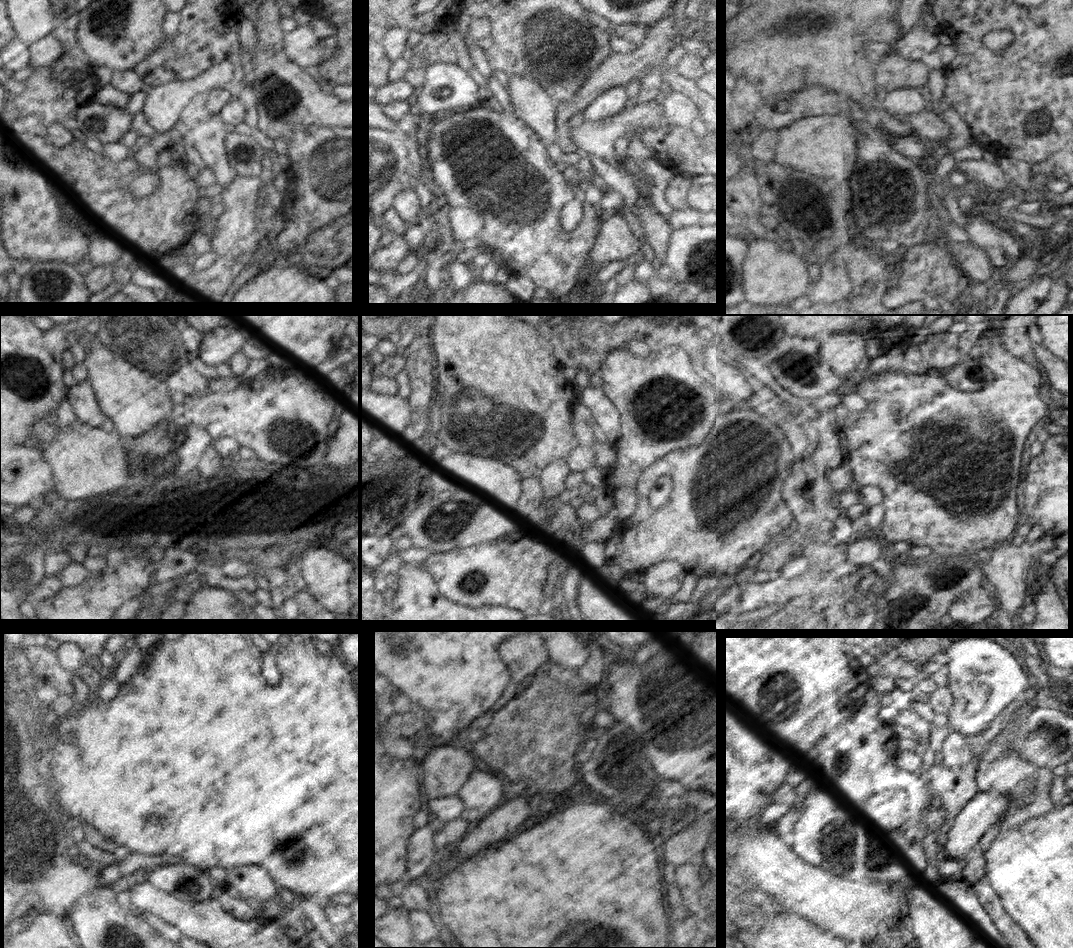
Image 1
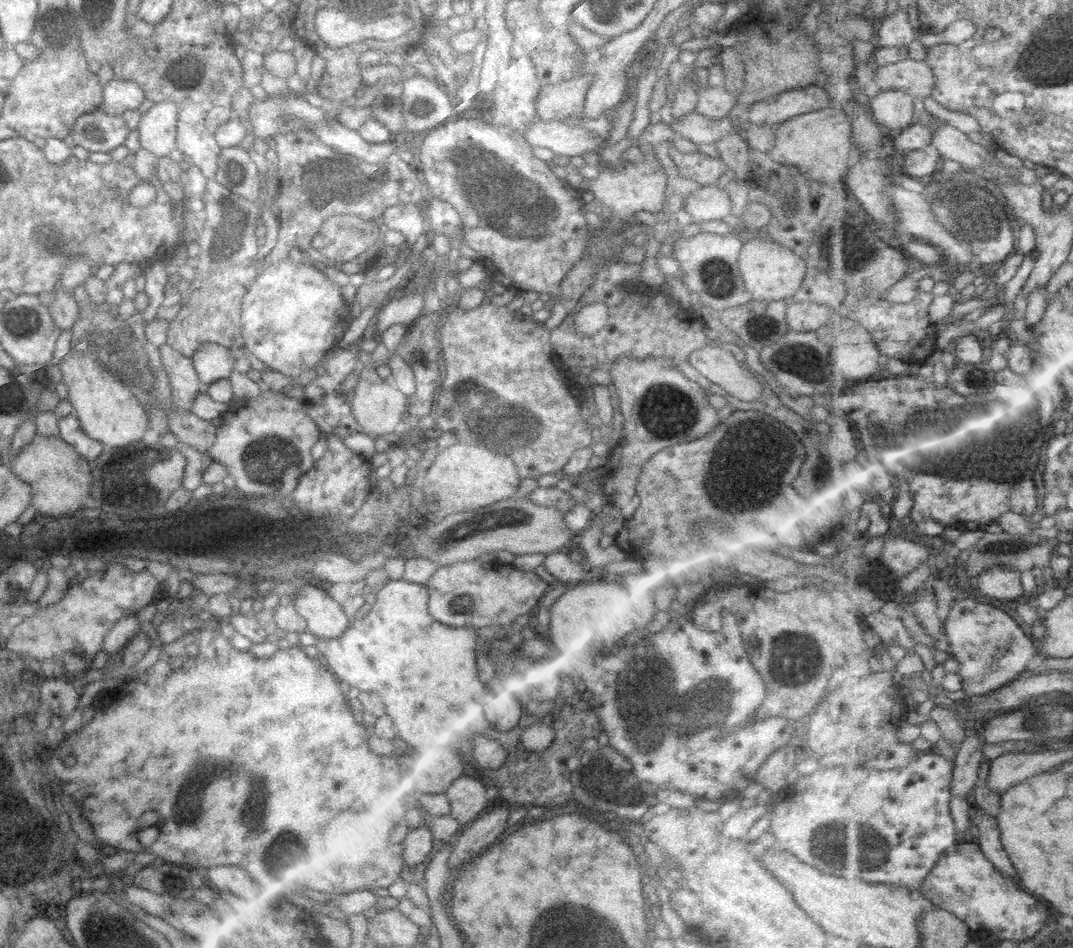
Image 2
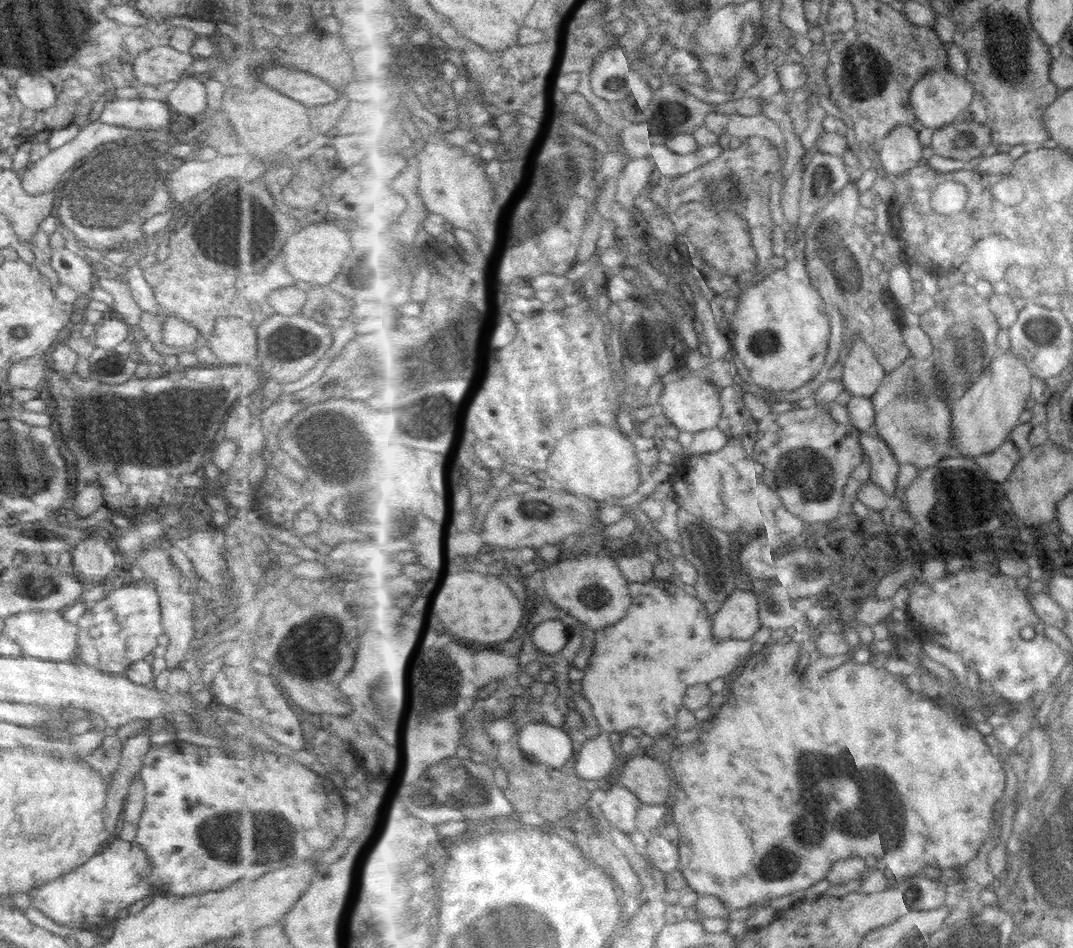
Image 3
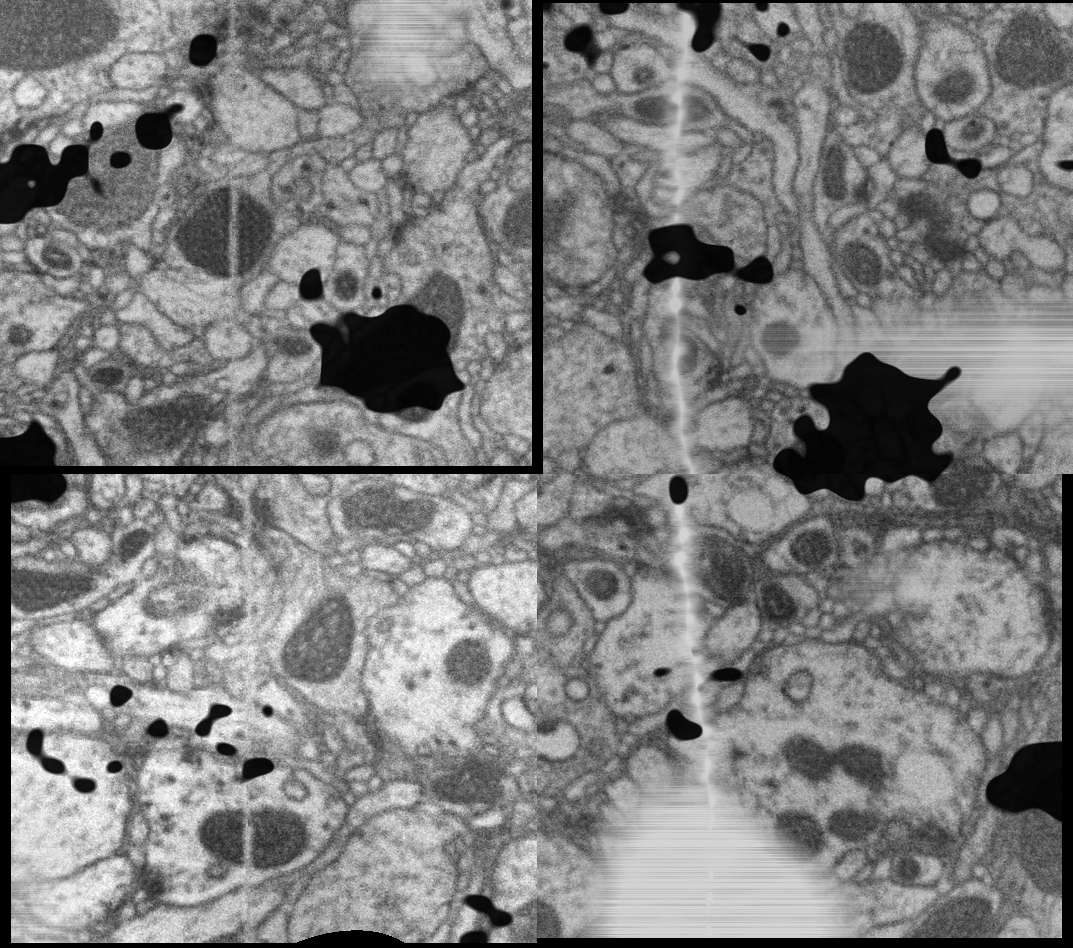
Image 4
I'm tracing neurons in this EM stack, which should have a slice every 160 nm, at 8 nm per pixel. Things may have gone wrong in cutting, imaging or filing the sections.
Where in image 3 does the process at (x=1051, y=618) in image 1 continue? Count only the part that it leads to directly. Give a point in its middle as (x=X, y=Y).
(x=46, y=636)

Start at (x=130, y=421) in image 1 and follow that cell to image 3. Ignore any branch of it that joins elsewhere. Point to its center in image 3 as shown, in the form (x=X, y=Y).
(x=984, y=418)

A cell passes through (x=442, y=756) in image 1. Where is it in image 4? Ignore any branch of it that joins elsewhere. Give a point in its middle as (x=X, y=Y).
(x=648, y=767)

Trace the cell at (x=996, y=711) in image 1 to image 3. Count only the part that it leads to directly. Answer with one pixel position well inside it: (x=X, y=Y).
(x=123, y=628)

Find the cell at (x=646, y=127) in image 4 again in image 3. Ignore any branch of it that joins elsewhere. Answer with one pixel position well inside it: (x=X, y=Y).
(x=642, y=140)

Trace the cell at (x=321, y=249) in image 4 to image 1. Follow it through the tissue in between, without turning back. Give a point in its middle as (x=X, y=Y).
(x=770, y=277)

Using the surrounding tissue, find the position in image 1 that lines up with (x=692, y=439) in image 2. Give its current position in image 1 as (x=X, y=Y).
(x=684, y=440)

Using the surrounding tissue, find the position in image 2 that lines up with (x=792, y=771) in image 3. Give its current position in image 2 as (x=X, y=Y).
(x=274, y=774)

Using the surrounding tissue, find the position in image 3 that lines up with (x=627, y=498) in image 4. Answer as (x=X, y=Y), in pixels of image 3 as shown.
(x=620, y=510)

